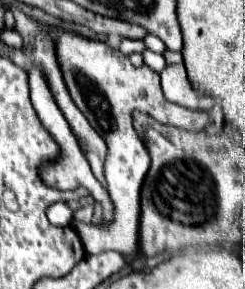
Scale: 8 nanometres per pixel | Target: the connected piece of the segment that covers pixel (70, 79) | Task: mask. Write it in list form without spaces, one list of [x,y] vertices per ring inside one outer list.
[[[53,29],[57,57],[61,63],[61,71],[65,75],[65,83],[69,93],[81,113],[87,117],[91,127],[105,139],[107,157],[105,157],[105,181],[109,195],[115,203],[115,219],[105,227],[97,225],[73,225],[81,235],[83,247],[87,253],[101,251],[117,251],[129,263],[139,251],[139,215],[141,215],[141,185],[149,171],[149,153],[137,135],[131,113],[141,111],[163,125],[173,125],[189,131],[201,131],[209,123],[207,111],[193,111],[181,105],[169,103],[165,95],[161,95],[159,73],[143,67],[133,67],[129,57],[117,49],[111,49],[103,41],[89,41],[77,35],[71,35],[61,29]]]

